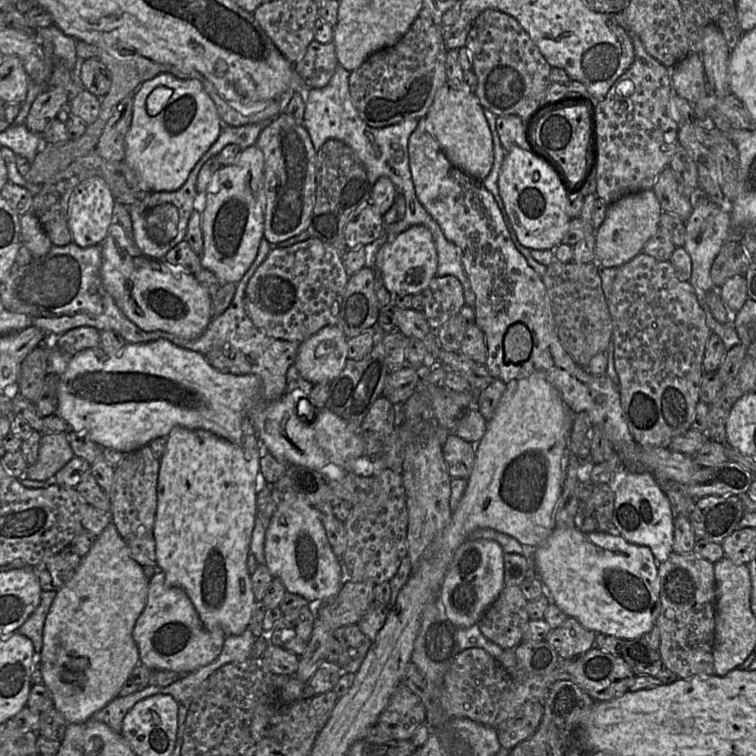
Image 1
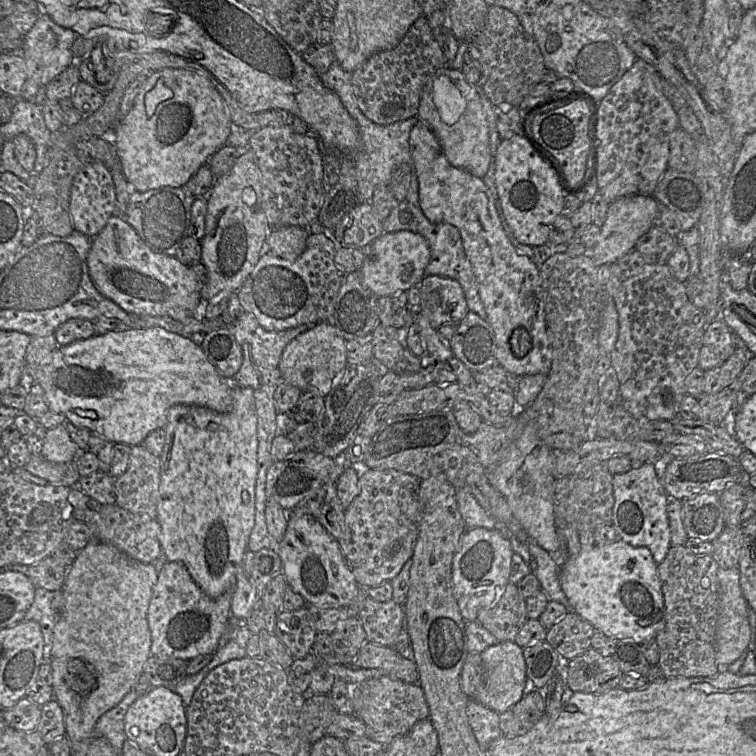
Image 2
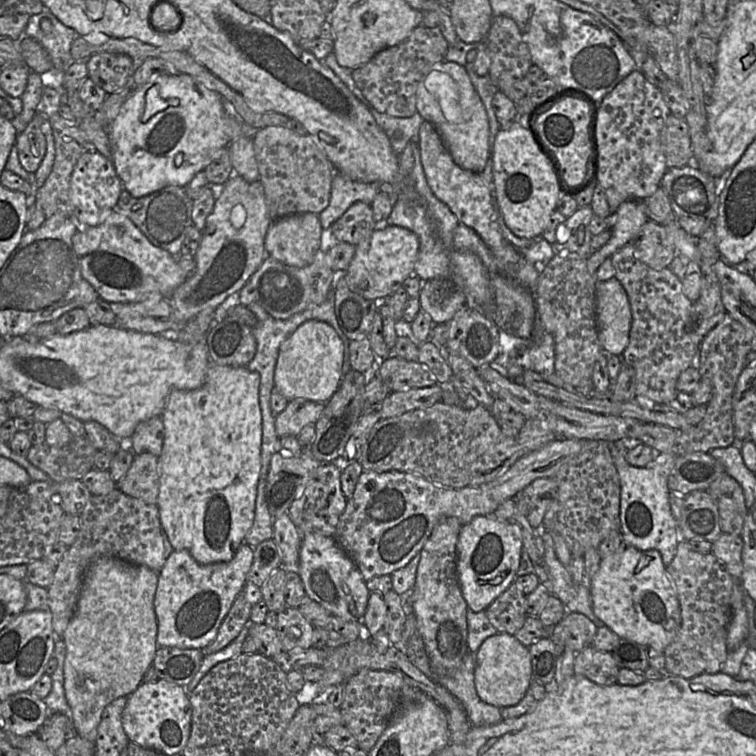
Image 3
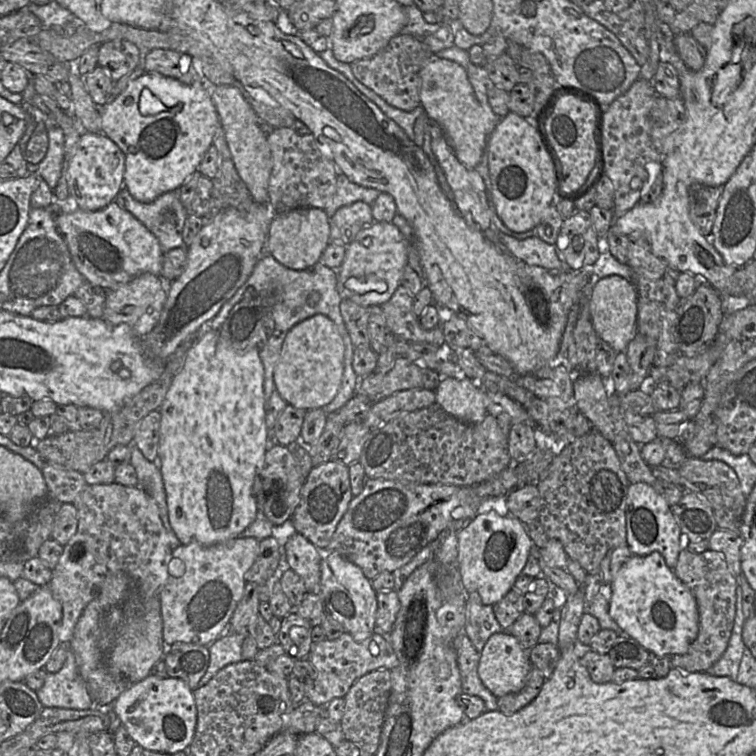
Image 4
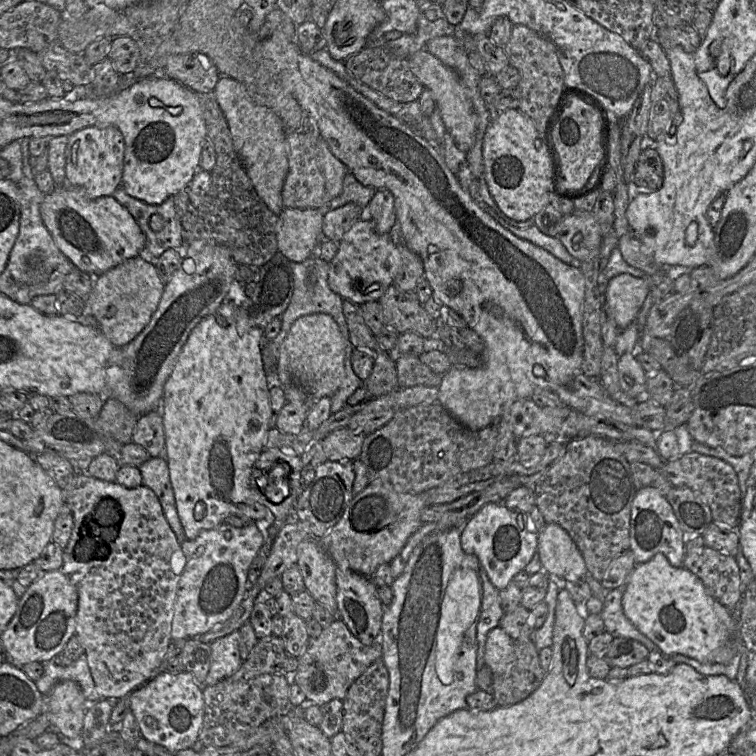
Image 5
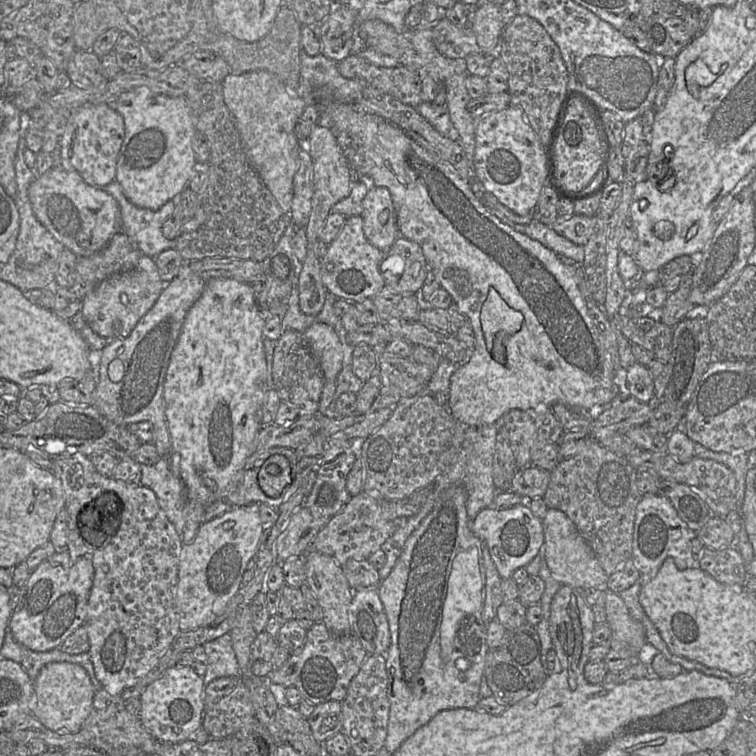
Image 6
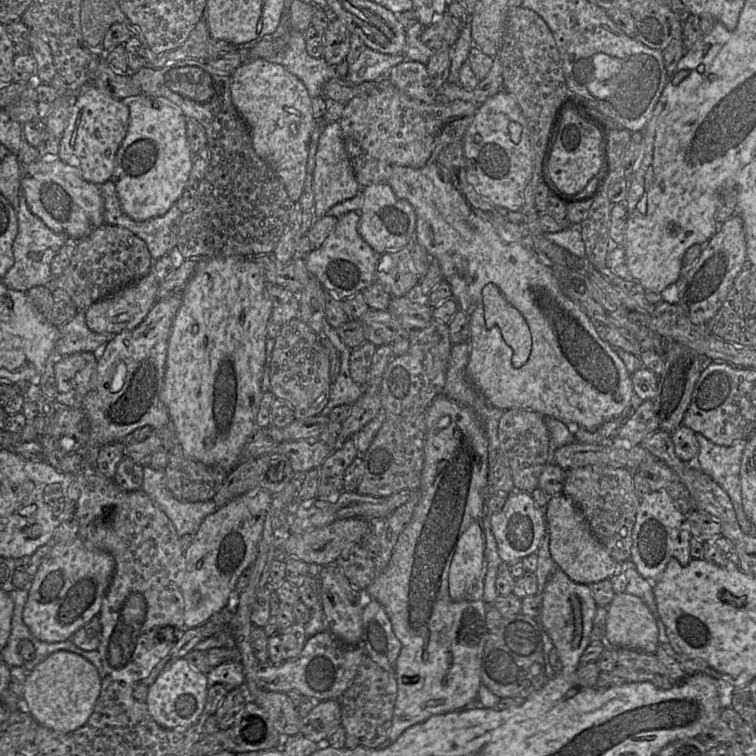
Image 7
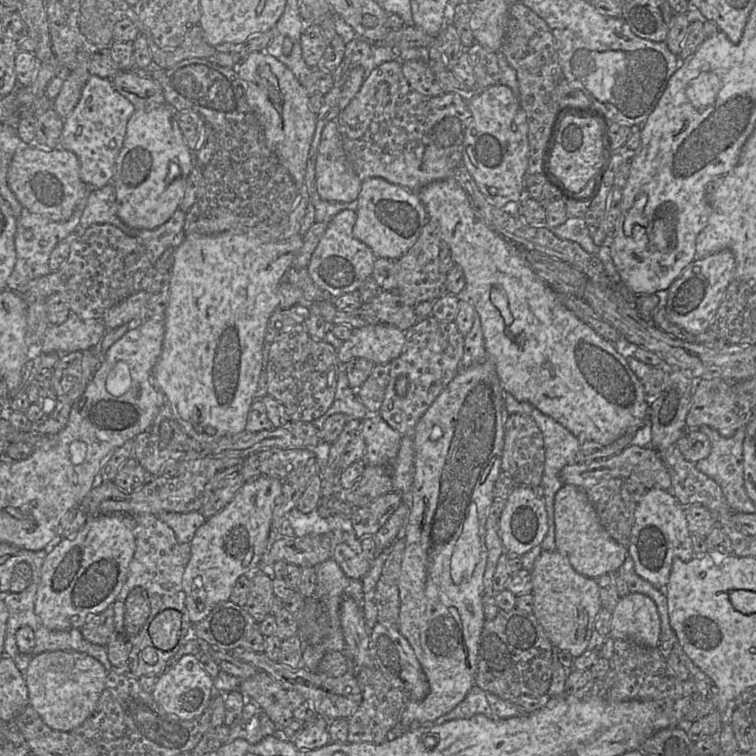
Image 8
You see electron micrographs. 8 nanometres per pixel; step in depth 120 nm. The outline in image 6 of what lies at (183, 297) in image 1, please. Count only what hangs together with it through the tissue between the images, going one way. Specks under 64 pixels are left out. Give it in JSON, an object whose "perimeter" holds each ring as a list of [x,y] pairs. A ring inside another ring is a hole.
{"perimeter":[[[52,167],[42,175],[37,175],[28,189],[33,212],[43,226],[63,246],[78,257],[86,257],[98,252],[120,230],[120,208],[115,198],[105,191],[88,185],[76,171],[66,171],[62,167]]]}

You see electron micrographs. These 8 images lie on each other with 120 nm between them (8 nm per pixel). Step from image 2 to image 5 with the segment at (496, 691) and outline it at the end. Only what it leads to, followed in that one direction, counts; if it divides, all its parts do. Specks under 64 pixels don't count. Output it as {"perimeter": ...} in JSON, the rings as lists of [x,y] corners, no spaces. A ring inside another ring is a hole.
{"perimeter":[[[500,626],[491,629],[485,642],[485,665],[493,675],[501,674],[513,659],[513,639]]]}

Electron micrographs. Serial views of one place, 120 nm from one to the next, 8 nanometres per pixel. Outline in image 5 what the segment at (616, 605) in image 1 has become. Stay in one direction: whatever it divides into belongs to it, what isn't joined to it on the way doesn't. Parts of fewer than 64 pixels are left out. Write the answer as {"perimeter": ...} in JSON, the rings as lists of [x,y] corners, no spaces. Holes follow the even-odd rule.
{"perimeter":[[[663,553],[651,560],[636,564],[624,586],[622,607],[625,616],[645,636],[652,640],[664,655],[682,654],[702,663],[728,663],[735,655],[734,634],[737,621],[732,614],[706,590],[701,580],[683,567],[674,567]]]}

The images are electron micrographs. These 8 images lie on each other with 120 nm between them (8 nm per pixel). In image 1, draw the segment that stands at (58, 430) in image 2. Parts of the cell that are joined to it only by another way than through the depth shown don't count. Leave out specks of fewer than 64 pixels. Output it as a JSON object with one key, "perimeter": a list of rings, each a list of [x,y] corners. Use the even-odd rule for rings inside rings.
{"perimeter":[[[65,432],[43,434],[40,439],[38,459],[27,467],[22,477],[37,481],[53,480],[55,474],[74,456]]]}

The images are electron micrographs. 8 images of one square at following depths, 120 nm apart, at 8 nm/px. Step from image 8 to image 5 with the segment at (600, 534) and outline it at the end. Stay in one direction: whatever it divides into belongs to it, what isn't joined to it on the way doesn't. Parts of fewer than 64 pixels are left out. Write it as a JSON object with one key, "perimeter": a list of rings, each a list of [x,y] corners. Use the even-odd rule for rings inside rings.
{"perimeter":[[[546,523],[538,533],[537,554],[542,564],[542,570],[549,576],[556,576],[566,581],[583,579],[588,573],[585,561],[569,534],[556,523]]]}

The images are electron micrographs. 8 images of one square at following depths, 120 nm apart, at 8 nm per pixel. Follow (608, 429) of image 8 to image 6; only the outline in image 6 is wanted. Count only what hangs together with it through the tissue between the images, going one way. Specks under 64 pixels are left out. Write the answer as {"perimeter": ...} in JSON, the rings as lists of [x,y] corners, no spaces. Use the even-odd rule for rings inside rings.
{"perimeter":[[[316,102],[316,104],[320,108],[321,114],[317,124],[331,129],[344,156],[352,168],[352,171],[355,172],[354,177],[360,176],[367,179],[371,186],[386,187],[389,190],[397,216],[399,235],[416,242],[421,247],[428,265],[428,270],[431,270],[434,273],[440,287],[444,288],[451,295],[453,302],[458,307],[458,310],[471,324],[475,337],[475,345],[470,350],[466,361],[463,364],[458,364],[459,366],[450,378],[446,407],[452,417],[464,426],[477,427],[496,424],[497,421],[510,410],[547,408],[554,402],[560,402],[571,409],[579,410],[588,414],[595,413],[596,411],[609,406],[619,394],[618,386],[614,383],[614,368],[609,354],[605,350],[590,319],[586,302],[574,277],[574,271],[561,261],[558,254],[543,246],[537,240],[531,239],[502,223],[485,208],[481,197],[476,196],[476,194],[472,191],[470,184],[461,179],[454,167],[442,160],[436,154],[431,154],[397,126],[378,115],[367,113],[365,111],[357,111],[352,105],[349,104],[341,102]],[[491,287],[499,293],[501,298],[512,309],[522,313],[524,321],[521,329],[517,333],[508,337],[501,348],[498,348],[494,344],[490,353],[488,352],[486,340],[481,328],[480,311],[487,298],[489,288]]]}

